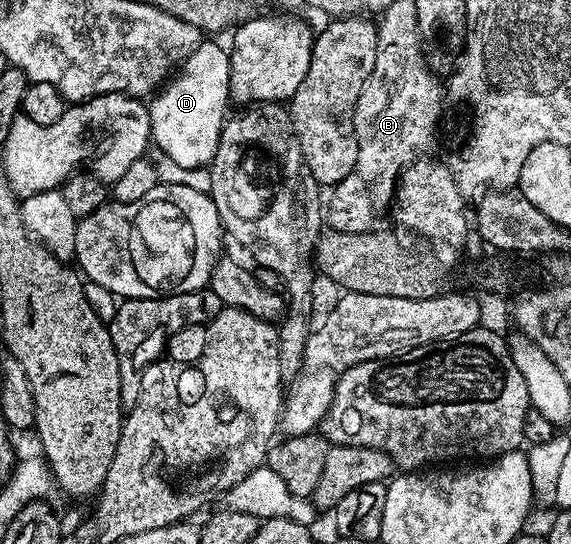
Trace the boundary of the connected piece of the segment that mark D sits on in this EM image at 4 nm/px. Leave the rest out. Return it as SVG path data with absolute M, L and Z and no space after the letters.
M203 41L186 57L176 74L152 96L148 104L152 142L155 147L157 143L162 151L160 154L175 161L175 165L183 165L185 169L208 168L219 149L228 107L231 107L229 51L217 43Z

